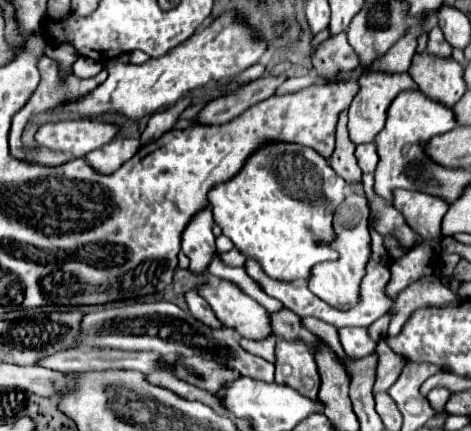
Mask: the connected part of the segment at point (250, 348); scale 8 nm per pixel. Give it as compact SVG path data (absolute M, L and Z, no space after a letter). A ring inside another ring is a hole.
M269 336L261 342L255 342L255 340L247 340L247 338L241 338L241 348L275 364L275 342L277 342L277 336Z

